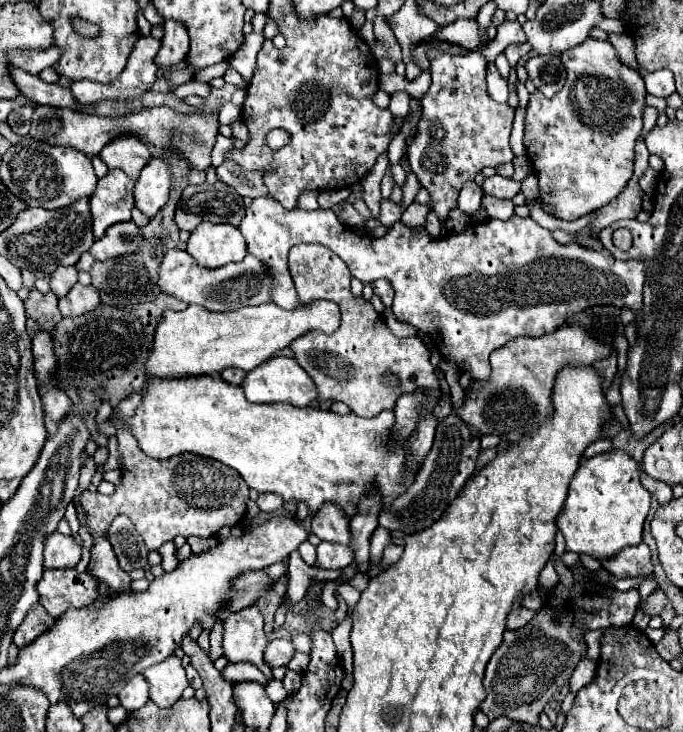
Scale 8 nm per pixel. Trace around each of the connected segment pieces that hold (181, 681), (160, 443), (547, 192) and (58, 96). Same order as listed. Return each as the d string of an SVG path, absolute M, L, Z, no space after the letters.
M175 655L167 657L157 665L151 665L149 669L143 671L143 675L151 687L149 689L151 701L161 709L179 701L183 689L189 685L181 659Z
M151 377L145 383L145 397L137 407L135 417L129 421L131 433L137 437L139 447L155 459L169 459L179 453L197 453L203 457L217 459L227 467L233 467L241 473L245 483L259 493L271 491L279 493L283 501L305 501L311 513L315 515L321 509L321 503L333 501L341 505L349 519L357 513L357 505L369 489L381 493L383 511L393 505L395 497L401 497L413 477L405 477L405 445L389 449L389 437L393 435L395 415L393 411L383 411L377 417L363 419L355 413L337 415L329 409L315 407L295 407L289 403L249 403L241 387L225 383L221 377L195 377L195 379L159 379Z
M587 37L581 45L561 53L561 61L565 65L565 71L567 71L567 81L563 85L563 89L553 97L553 99L547 99L545 95L541 93L535 93L533 95L533 105L531 105L531 99L529 99L529 105L527 105L527 115L525 115L525 147L527 147L527 155L531 159L531 165L535 169L535 175L539 179L539 201L547 207L553 209L553 215L557 219L563 219L563 221L575 221L579 219L581 215L587 215L595 209L599 209L601 205L607 205L609 201L613 201L623 189L625 185L629 183L629 179L633 177L633 147L635 147L635 141L643 129L643 109L645 109L645 85L643 85L643 79L639 73L627 69L619 59L617 59L617 53L613 49L613 45L609 41L599 41L599 39L593 39L593 37Z
M9 67L9 77L17 81L17 89L21 89L19 95L31 99L37 105L51 105L51 107L67 107L79 111L79 103L71 95L71 89L63 89L59 85L49 85L41 81L37 75L29 75L23 69Z

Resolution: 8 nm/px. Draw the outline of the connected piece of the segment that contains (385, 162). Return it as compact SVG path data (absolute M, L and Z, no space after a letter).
M383 153L383 155L379 155L379 159L373 165L371 173L361 181L364 190L363 200L369 207L371 213L373 213L373 217L379 215L379 201L381 201L379 185L381 185L383 175L387 173L387 167L389 167L389 157L387 157L387 153Z

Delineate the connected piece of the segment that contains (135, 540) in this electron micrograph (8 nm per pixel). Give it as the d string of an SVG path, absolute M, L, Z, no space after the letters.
M119 515L107 533L113 551L117 555L117 561L123 571L133 571L133 569L143 569L147 565L147 547L141 541L139 533L133 529L133 523L125 517Z

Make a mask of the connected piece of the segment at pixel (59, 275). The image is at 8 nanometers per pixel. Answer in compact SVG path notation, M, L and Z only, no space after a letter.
M57 267L51 275L51 291L61 299L69 289L77 283L77 269L75 267Z

